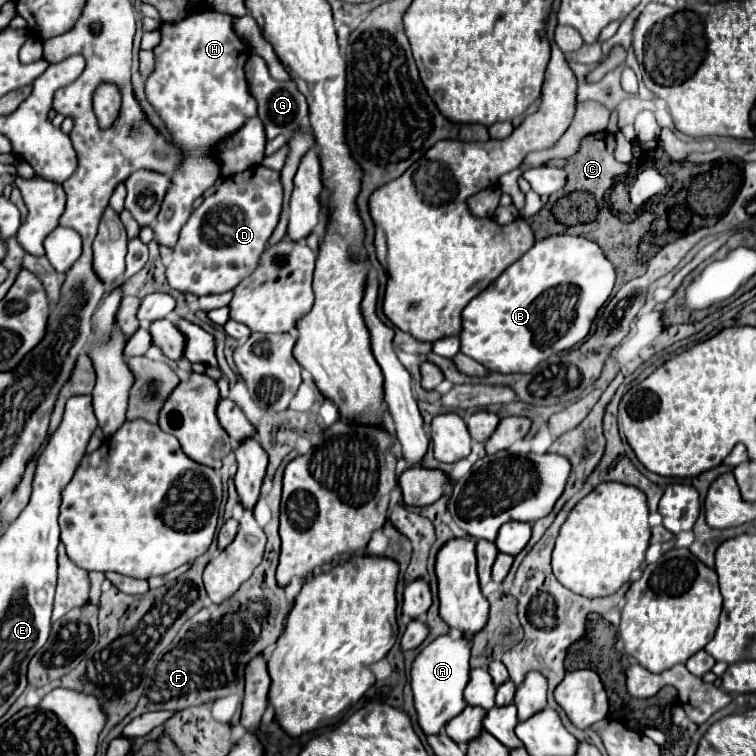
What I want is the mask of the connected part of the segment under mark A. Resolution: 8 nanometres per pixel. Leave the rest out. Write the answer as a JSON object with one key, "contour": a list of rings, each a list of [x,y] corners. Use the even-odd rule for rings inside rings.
{"contour":[[[448,631],[446,635],[436,637],[430,645],[426,645],[414,659],[410,671],[410,685],[414,695],[414,705],[418,711],[418,723],[426,735],[442,733],[446,721],[456,717],[466,707],[464,687],[468,683],[470,673],[470,639],[458,631]]]}

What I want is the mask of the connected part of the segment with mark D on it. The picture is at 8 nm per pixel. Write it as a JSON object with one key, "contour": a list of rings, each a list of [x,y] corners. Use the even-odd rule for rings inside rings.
{"contour":[[[258,165],[226,177],[218,191],[206,197],[182,227],[172,261],[166,267],[168,285],[196,297],[234,289],[258,267],[258,259],[278,223],[280,209],[282,185],[278,185],[278,173]]]}

